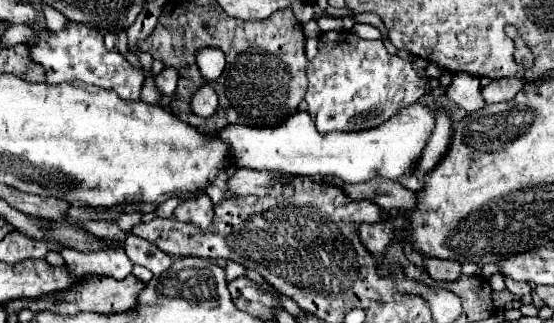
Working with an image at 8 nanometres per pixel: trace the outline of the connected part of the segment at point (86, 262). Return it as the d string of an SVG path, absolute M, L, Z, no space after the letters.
M122 247L98 253L78 253L74 249L62 249L60 255L70 267L72 275L110 275L114 279L124 279L132 273L132 261L126 257Z

